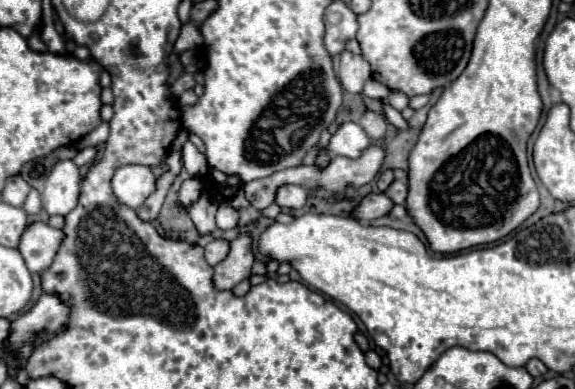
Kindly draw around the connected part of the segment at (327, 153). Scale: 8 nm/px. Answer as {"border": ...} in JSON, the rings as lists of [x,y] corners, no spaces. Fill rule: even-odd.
{"border":[[[342,123],[336,133],[330,137],[326,147],[320,147],[314,165],[316,167],[326,167],[330,163],[330,159],[342,155],[342,157],[350,157],[356,159],[362,155],[362,151],[370,145],[370,139],[366,135],[366,131],[358,125],[358,123]]]}

